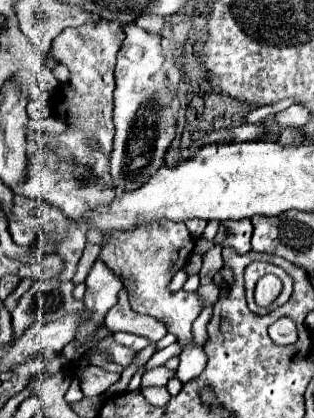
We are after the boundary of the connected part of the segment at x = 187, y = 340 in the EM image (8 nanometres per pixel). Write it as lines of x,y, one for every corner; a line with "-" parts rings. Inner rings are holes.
166,219
158,221
140,221
130,231
110,231
102,233
104,237
104,249
100,251
100,259
118,275
118,279
124,283
124,289
128,291
130,307
136,313
150,315
158,321
162,321
172,335
178,337
178,343
182,345
182,351
178,355
180,365
176,371
176,377
186,383
192,381
192,377
198,377
204,371
207,364
206,353
202,345
194,343
192,337
192,323
202,311
202,303
196,297
196,293
170,293
166,289
172,275
182,269
184,255
190,255
194,241
188,233
184,223
174,223

